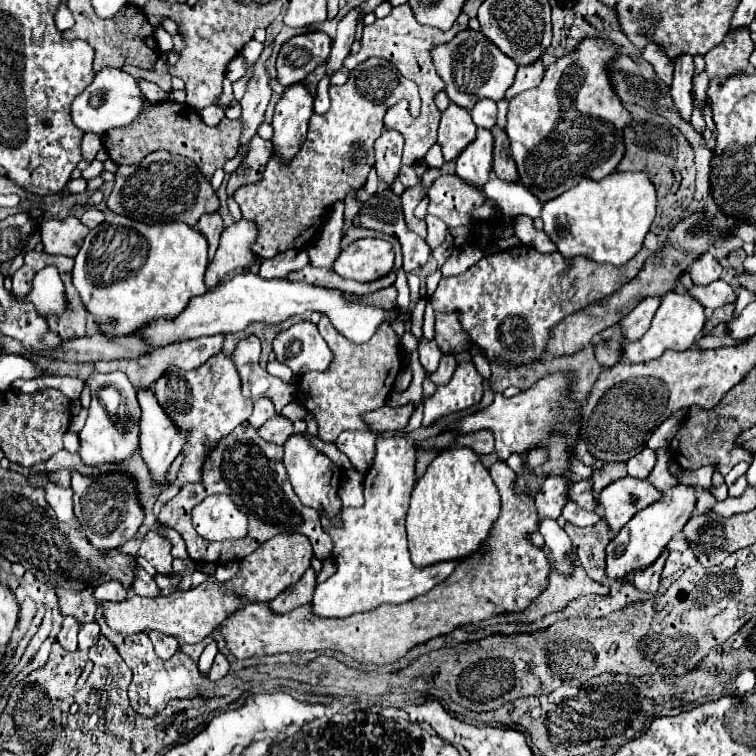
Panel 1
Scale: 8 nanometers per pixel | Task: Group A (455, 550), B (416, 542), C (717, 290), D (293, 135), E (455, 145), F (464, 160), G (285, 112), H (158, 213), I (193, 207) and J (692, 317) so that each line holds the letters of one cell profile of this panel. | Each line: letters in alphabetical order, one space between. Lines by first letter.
A B
C
D G
E
F
H I
J

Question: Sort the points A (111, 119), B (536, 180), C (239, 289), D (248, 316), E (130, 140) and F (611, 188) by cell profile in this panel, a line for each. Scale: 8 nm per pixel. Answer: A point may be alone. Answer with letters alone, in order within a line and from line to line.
A
B
C D
E
F

